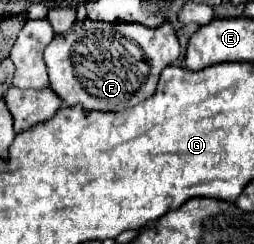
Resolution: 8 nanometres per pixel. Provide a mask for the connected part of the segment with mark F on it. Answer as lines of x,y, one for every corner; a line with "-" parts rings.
79,22
57,36
45,50
51,90
65,106
81,106
85,112
119,112
155,94
159,74
181,54
171,24
155,30
139,24

